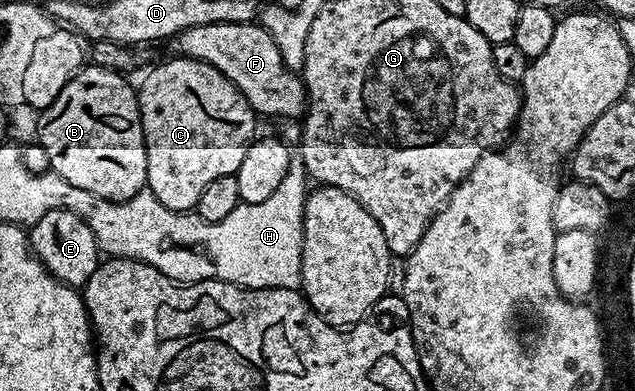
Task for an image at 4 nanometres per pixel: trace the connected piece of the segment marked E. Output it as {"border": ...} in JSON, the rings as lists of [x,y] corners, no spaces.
{"border":[[[55,208],[50,210],[50,214],[42,214],[42,218],[31,225],[28,241],[33,254],[48,268],[48,273],[77,290],[83,289],[96,267],[102,263],[102,249],[94,230],[83,216],[68,208]]]}

